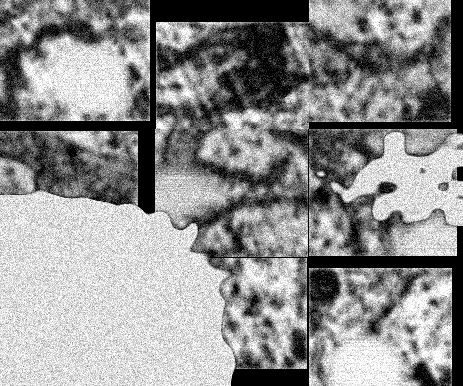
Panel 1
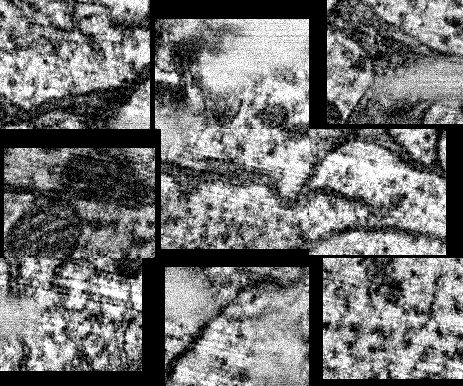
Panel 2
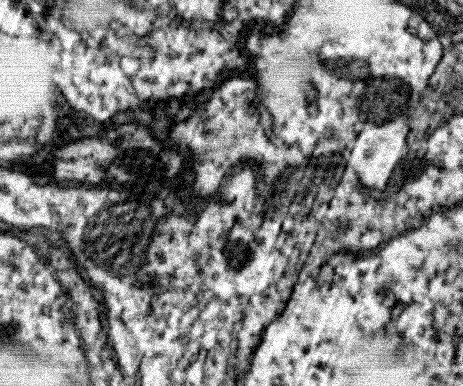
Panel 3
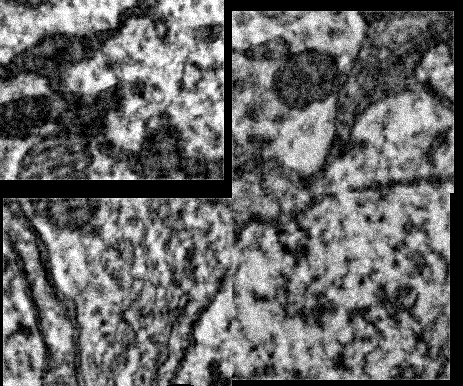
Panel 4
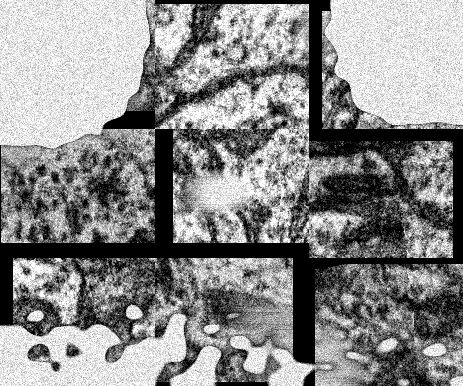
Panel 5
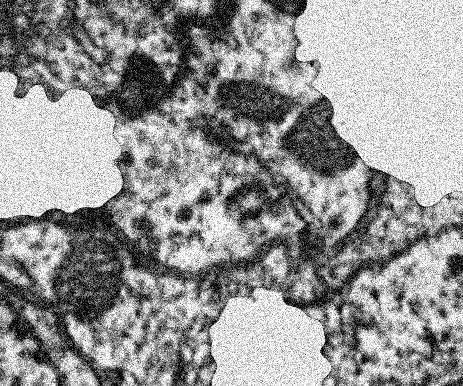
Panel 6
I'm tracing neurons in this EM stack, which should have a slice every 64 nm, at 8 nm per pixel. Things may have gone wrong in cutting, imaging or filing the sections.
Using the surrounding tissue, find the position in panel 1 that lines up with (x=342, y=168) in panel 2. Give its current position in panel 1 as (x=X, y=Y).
(x=226, y=147)

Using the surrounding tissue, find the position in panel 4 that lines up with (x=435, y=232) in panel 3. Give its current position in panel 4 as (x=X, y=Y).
(x=354, y=193)

